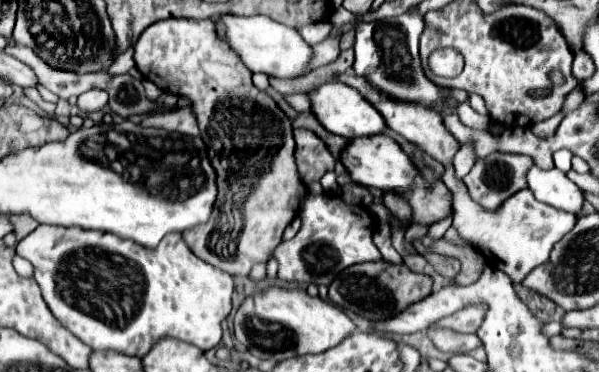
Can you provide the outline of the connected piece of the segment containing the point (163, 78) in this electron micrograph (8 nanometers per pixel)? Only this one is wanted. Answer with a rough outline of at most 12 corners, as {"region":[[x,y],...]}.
{"region":[[164,19],[138,71],[194,103],[218,173],[182,233],[246,277],[306,193],[292,119],[212,19]]}

